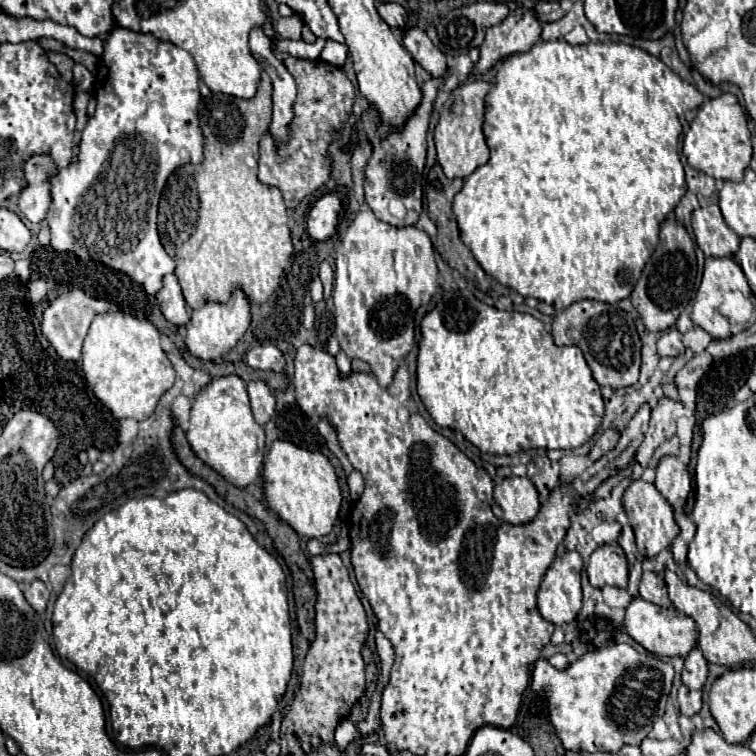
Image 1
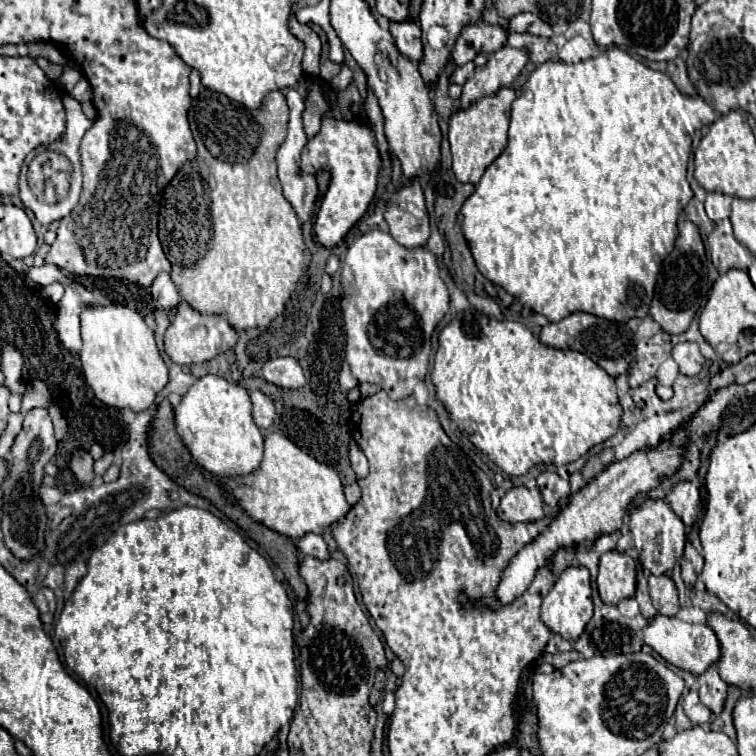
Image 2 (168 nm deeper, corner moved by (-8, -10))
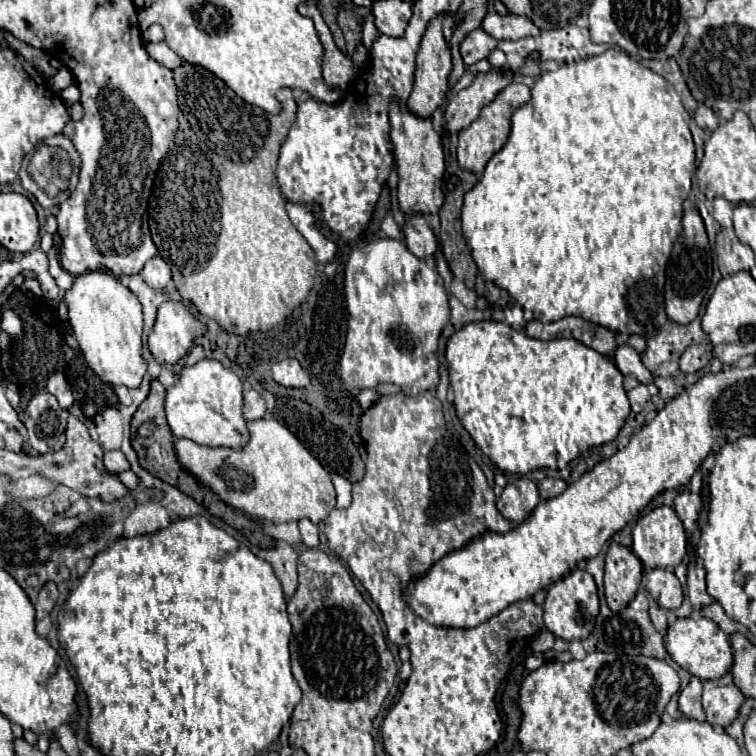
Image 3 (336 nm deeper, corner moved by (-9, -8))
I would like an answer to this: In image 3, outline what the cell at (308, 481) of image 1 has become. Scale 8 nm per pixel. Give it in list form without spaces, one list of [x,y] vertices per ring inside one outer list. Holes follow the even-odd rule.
[[[259,418],[257,422],[247,422],[247,428],[249,428],[249,442],[241,450],[211,448],[211,446],[201,446],[197,442],[189,442],[187,438],[175,438],[173,448],[177,454],[177,462],[181,462],[181,468],[193,474],[197,482],[213,490],[225,504],[241,510],[243,514],[261,516],[273,524],[297,522],[301,518],[309,518],[313,524],[325,520],[329,512],[335,508],[335,490],[323,466],[279,420]]]

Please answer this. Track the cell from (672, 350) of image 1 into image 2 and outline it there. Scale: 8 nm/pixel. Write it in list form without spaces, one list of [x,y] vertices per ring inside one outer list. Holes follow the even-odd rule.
[[[694,342],[676,344],[676,348],[672,348],[672,358],[678,364],[680,372],[686,376],[696,376],[704,364],[704,356],[700,354],[698,344]]]

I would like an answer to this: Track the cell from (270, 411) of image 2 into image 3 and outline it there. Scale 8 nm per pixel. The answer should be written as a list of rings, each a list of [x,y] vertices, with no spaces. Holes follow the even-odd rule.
[[[247,390],[243,396],[243,418],[259,420],[265,416],[265,412],[267,412],[267,406],[265,406],[265,400],[261,398],[261,394],[255,390]]]

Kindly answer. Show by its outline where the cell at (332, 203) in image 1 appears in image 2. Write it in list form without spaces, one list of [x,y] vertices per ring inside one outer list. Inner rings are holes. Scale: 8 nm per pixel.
[[[324,118],[320,132],[312,140],[308,140],[302,150],[304,172],[316,174],[322,168],[332,172],[332,182],[316,214],[314,234],[318,244],[322,244],[324,248],[334,248],[348,234],[348,230],[364,216],[374,198],[376,176],[380,168],[380,154],[376,148],[374,132],[368,126],[358,126],[358,122]]]

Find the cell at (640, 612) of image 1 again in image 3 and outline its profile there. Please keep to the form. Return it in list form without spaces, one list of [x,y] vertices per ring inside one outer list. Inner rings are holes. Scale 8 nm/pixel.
[[[699,616],[699,618],[677,618],[665,634],[665,646],[667,646],[667,652],[671,654],[671,658],[681,668],[685,668],[687,672],[691,672],[693,676],[697,676],[701,680],[721,678],[733,666],[733,650],[731,650],[729,636],[713,620],[703,618],[703,616]]]

